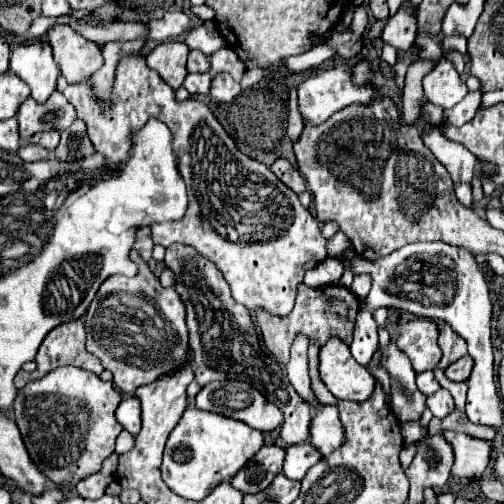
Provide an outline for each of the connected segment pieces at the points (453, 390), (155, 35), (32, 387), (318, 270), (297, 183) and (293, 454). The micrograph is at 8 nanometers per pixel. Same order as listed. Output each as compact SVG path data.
M435 368L433 372L442 388L447 389L450 392L450 394L452 394L456 409L464 411L468 391L468 385L466 384L467 382L449 381L449 379L445 376L444 371L440 368Z
M174 10L174 12L168 12L166 18L162 20L148 22L148 28L150 28L150 40L165 42L186 34L192 28L192 16L180 10Z
M62 366L52 370L40 380L30 382L22 390L18 390L18 398L14 402L16 424L20 428L22 440L34 460L34 464L62 490L72 490L82 478L100 470L104 458L114 452L114 444L122 426L118 424L114 412L122 400L122 392L112 384L100 380L100 376L90 374L88 370L76 366Z
M326 258L316 268L306 271L304 283L312 287L336 285L344 270L342 261L338 261L336 258Z
M278 158L272 166L270 166L270 170L288 186L288 188L292 188L296 194L300 194L300 192L304 192L306 190L306 182L304 182L304 178L300 176L300 172L288 162L288 160L284 160L284 158Z
M310 442L288 446L282 472L288 478L302 480L306 476L306 470L310 470L310 466L318 464L320 460L322 460L322 454L318 454L318 450L314 450L314 446L310 446Z

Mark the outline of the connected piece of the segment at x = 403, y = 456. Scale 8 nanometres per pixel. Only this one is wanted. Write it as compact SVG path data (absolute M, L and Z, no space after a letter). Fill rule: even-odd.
M419 442L405 445L403 449L401 450L399 458L402 464L402 468L405 469L411 464L417 451L418 443Z

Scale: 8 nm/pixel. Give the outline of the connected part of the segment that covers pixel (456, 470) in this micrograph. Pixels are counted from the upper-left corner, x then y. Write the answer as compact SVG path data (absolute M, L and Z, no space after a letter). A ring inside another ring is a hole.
M442 432L442 436L454 448L456 460L452 466L452 476L474 480L484 474L490 460L490 450L492 450L490 442L478 440L460 432Z

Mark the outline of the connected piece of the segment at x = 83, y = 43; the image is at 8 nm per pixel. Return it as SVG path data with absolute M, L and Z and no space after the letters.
M70 26L50 28L48 38L54 60L68 84L90 80L90 76L102 68L102 48L96 42L82 38Z

